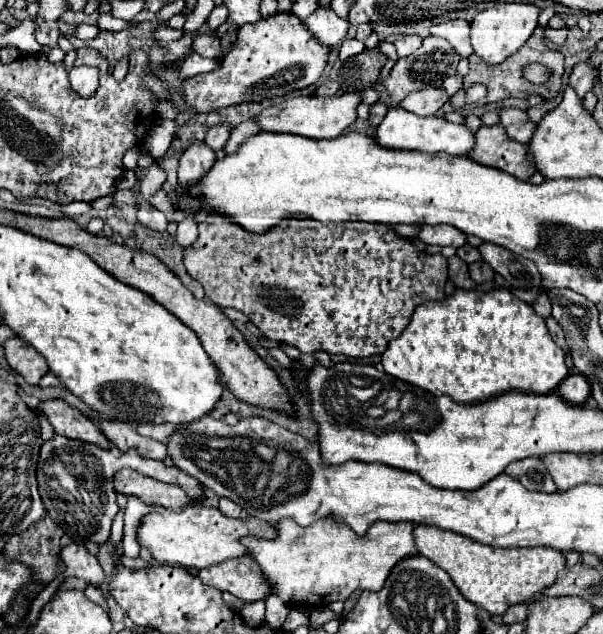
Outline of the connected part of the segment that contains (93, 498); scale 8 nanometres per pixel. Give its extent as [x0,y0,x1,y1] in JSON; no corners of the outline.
[37,434,207,544]

